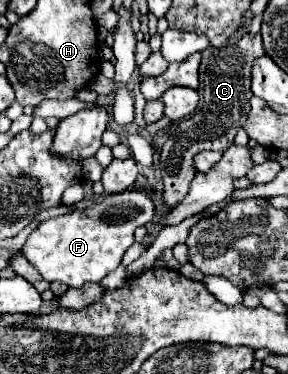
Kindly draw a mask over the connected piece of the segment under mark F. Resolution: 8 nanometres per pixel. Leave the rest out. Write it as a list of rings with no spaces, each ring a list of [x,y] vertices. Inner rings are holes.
[[[125,190],[101,200],[95,208],[75,210],[65,216],[57,216],[39,224],[39,228],[27,238],[21,252],[27,262],[47,280],[63,282],[67,286],[83,286],[87,282],[99,282],[121,262],[125,250],[133,244],[133,232],[137,226],[145,226],[155,214],[155,202],[141,190]]]

